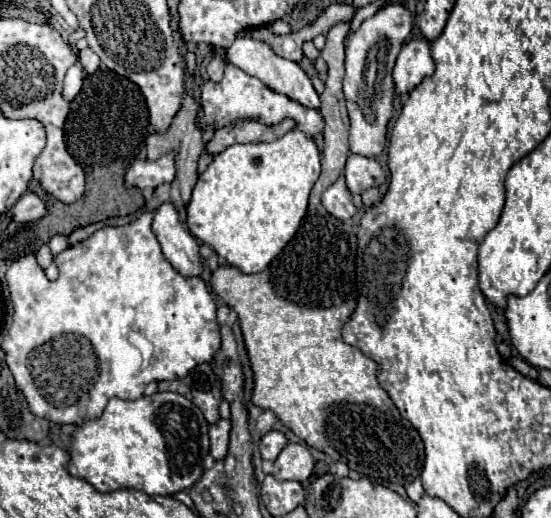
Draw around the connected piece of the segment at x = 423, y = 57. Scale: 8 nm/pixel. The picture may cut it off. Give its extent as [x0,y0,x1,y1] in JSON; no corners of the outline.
[392,39,434,95]

